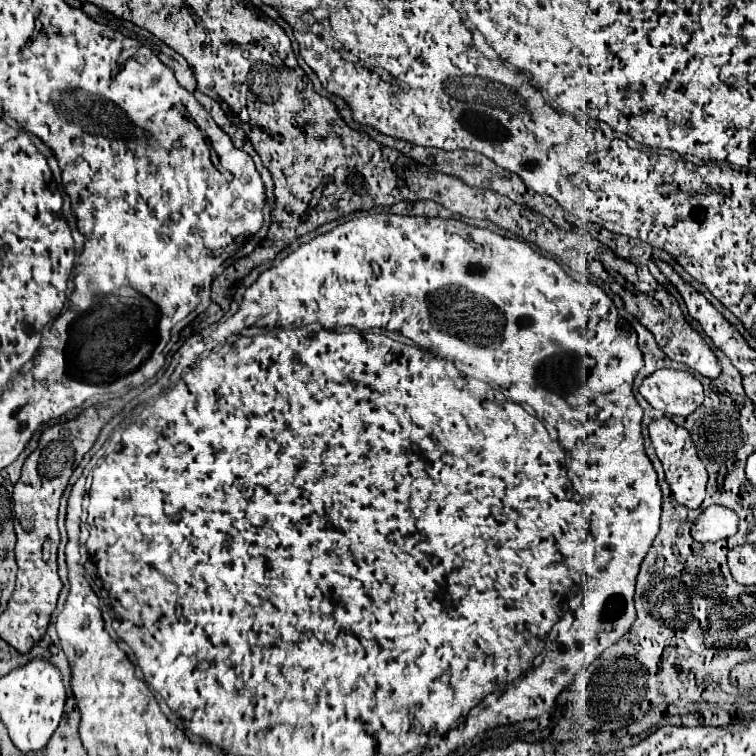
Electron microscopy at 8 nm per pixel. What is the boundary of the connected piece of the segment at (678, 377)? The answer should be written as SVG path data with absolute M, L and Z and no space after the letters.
M672 368L650 374L642 382L640 394L652 408L666 412L666 416L688 416L704 400L700 380L690 372Z

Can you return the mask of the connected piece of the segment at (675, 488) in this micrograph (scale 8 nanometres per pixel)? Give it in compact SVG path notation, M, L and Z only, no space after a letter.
M660 418L660 420L654 420L650 424L650 438L652 438L652 444L656 448L656 454L664 466L664 472L666 472L666 480L672 488L672 494L674 498L684 504L686 508L698 508L704 500L704 492L706 492L706 480L708 480L708 472L702 464L702 460L698 458L696 454L696 448L694 448L694 442L692 442L692 436L688 434L688 430L684 430L682 426L676 426L670 418Z

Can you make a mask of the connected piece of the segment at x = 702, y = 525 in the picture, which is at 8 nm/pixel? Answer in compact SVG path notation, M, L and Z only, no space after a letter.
M708 506L692 524L692 538L698 542L714 542L736 534L738 516L724 506Z

